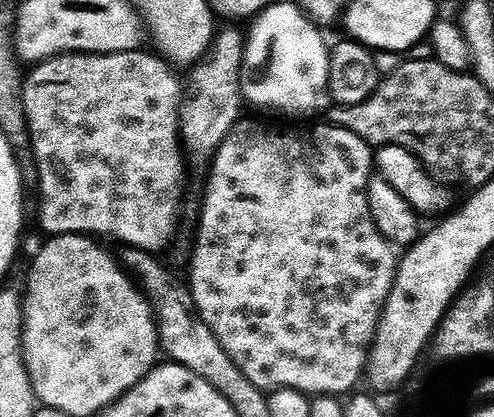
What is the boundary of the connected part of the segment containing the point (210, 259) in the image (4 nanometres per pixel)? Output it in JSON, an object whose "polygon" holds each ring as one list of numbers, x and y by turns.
{"polygon":[[241,119,241,121,240,121,240,122,239,122,239,123,238,123,238,124,236,124,236,126,234,126,234,128,232,128,232,129,231,129,231,130,230,130,230,131,229,131,229,132,228,132,228,135,227,135,227,137,225,137,225,138,224,138,224,141,223,141,223,143,222,143,222,144,220,144,220,148,219,148,219,149,217,149,217,150,216,150,216,152,215,152,215,154,214,154,214,160,213,160,213,161,212,161,212,162,211,162,211,164,212,164,212,163,213,163,213,165,212,165,212,175,211,175,211,177,210,177,210,179,209,179,209,181,208,181,208,195,207,195,207,196,206,196,206,197,205,197,205,199,204,199,204,210,202,210,202,211,201,211,201,213,200,213,200,230,198,230,198,231,197,231,197,233,196,233,196,250,194,250,194,251,193,251,193,253,192,253,192,285,191,285,191,284,190,284,190,292,191,292,191,294,192,294,192,303,193,303,193,305,195,305,195,307,196,307,196,311,197,311,197,313,199,313,199,314,200,314,200,318,202,318,202,320,203,320,203,321,204,321,204,325,205,325,205,326,206,326,206,327,210,327,210,331,214,331,214,335,215,335,215,336,216,336,216,338,217,338,217,339,218,339,218,343,222,343,222,347,223,347,223,348,224,348,224,350,225,350,225,351,226,351,226,355,228,355,228,356,229,356,229,357,230,357,230,359,231,359,231,360,232,360,232,362,233,362,233,363,234,363,234,367,238,367,238,371,242,371,242,375,244,375,244,376,245,376,245,377,246,377,246,379,248,379,248,380,249,380,249,381,250,381,250,383,252,383,252,384,253,384,253,385,254,385,254,387,256,387,256,388,258,388,258,389,260,389,260,390,261,390,261,391,275,391,275,390,277,390,277,389,293,389,293,390,294,390,294,391,298,391,298,392,299,392,299,393,304,393,304,394,305,394,305,396,307,396,307,397,308,397,308,398,309,398,309,399,315,399,315,398,317,398,317,397,332,397,332,398,337,398,337,399,340,399,340,398,343,398,343,396,342,396,342,395,343,395,343,393,348,393,348,392,349,392,349,393,348,393,348,394,351,394,351,393,352,393,352,392,353,392,353,390,352,390,352,391,351,391,351,389,352,389,352,388,354,388,354,387,355,387,355,385,356,385,356,384,358,384,358,383,359,383,359,381,360,381,360,377,361,377,361,381,362,381,362,378,363,378,363,377,364,377,364,376,365,376,365,373,366,373,366,370,367,370,367,368,368,368,368,362,369,362,369,360,370,360,370,354,371,354,371,351,372,351,372,343,373,343,373,341,375,341,375,339,376,339,376,328,378,328,378,327,379,327,379,326,380,326,380,316,381,316,381,315,383,315,383,313,384,313,384,304,385,304,385,303,386,303,386,301,387,301,387,299,388,299,388,296,389,296,389,295,390,295,390,291,391,291,391,290,392,290,392,285,393,285,393,283,395,283,395,282,396,282,396,266,397,266,397,264,398,264,398,257,397,257,397,254,396,254,396,253,395,253,395,252,394,252,394,249,393,249,393,246,391,246,391,245,389,245,389,243,388,243,388,241,387,241,387,240,386,240,386,239,382,239,382,235,381,235,381,234,380,234,380,232,379,232,379,231,378,231,378,227,377,227,377,226,376,226,376,224,375,224,375,223,374,223,374,219,373,219,373,218,372,218,372,216,371,216,371,215,370,215,370,203,369,203,369,202,368,202,368,183,369,183,369,181,371,181,371,180,372,180,372,178,373,178,373,176,374,176,374,149,373,149,373,146,371,146,371,145,367,145,367,143,366,143,366,142,364,142,364,141,363,141,363,140,362,140,362,139,358,139,358,135,354,135,354,131,346,131,346,130,345,130,345,129,343,129,343,128,342,128,342,127,338,127,338,126,337,126,337,125,334,125,334,124,331,124,331,123,323,123,323,124,324,124,324,125,314,125,314,124,318,124,318,123,312,123,312,124,309,124,309,125,312,125,312,126,310,126,310,127,309,127,309,129,271,129,271,127,270,127,270,126,268,126,268,125,263,125,263,123,262,123,262,122,260,122,260,121,248,121,248,119]]}

